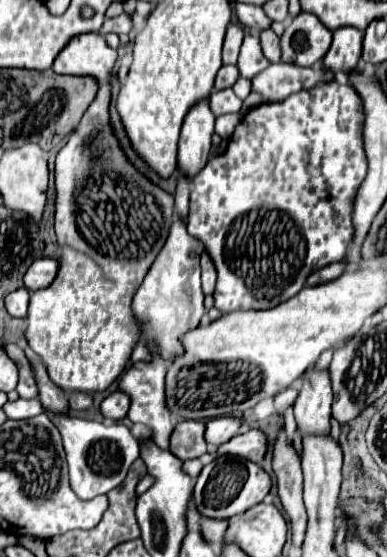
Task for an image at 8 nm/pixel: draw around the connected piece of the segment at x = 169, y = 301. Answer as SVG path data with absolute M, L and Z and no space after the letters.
M175 217L161 253L153 261L145 281L141 283L133 299L133 311L139 323L143 325L143 337L139 345L133 349L131 361L151 359L151 353L145 347L149 341L157 341L161 345L163 357L167 363L171 363L179 353L183 353L179 337L185 331L197 327L205 313L203 291L201 291L201 269L199 269L201 253L203 253L201 241L197 241L195 237L189 237L185 229L185 219Z

